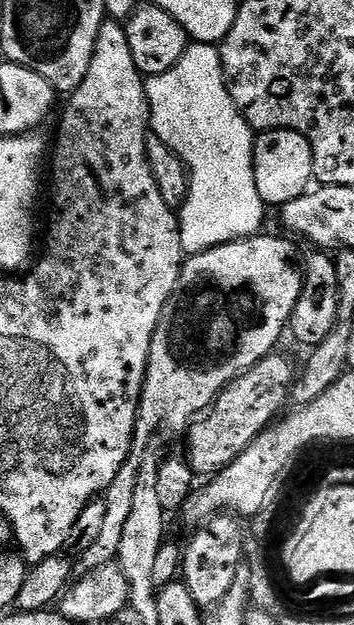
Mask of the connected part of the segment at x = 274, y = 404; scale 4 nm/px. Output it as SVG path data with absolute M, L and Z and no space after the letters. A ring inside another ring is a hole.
M280 355L267 356L249 372L243 372L228 384L206 414L192 421L186 433L186 459L197 477L211 478L230 466L234 458L238 458L238 454L242 454L242 450L246 450L250 442L261 436L285 411L284 403L289 403L290 385L297 379L298 372L292 369L286 357Z

